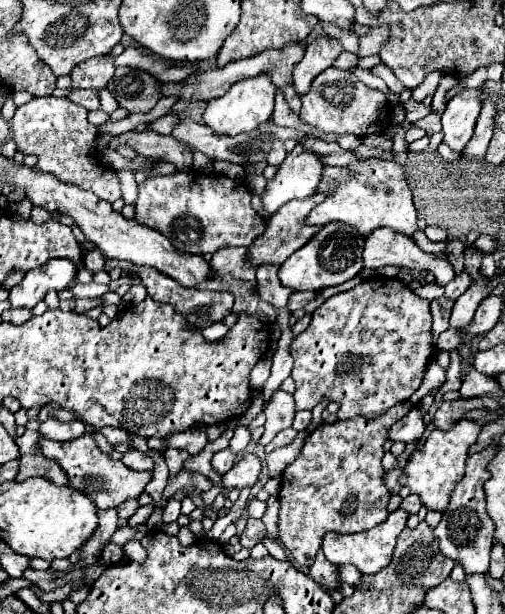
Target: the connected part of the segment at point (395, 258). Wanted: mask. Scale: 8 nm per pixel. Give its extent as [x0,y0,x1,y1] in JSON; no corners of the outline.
[363,228,453,286]

